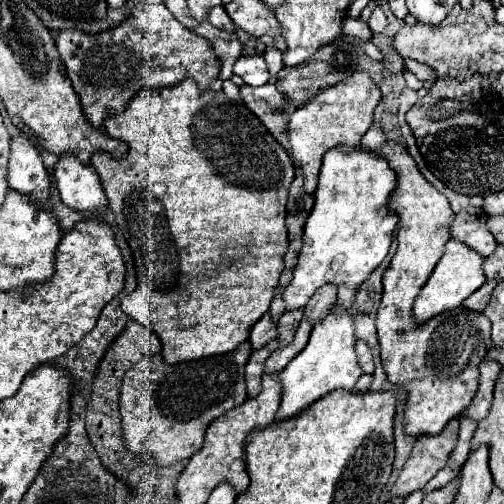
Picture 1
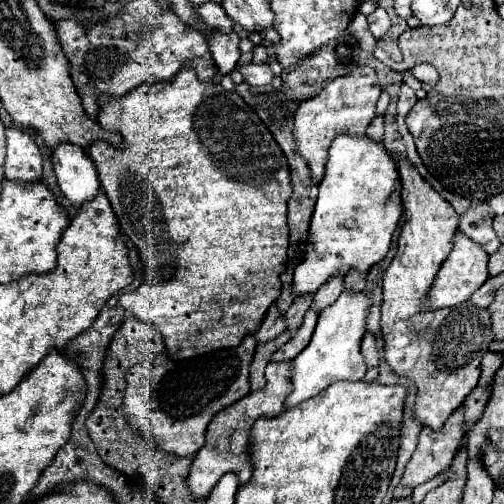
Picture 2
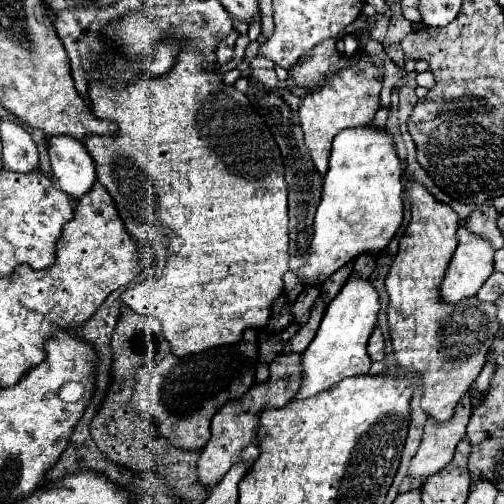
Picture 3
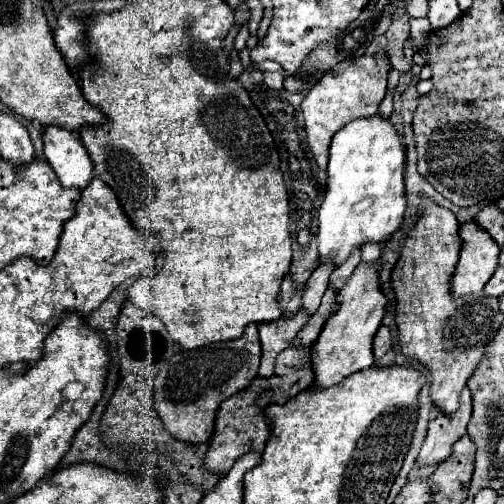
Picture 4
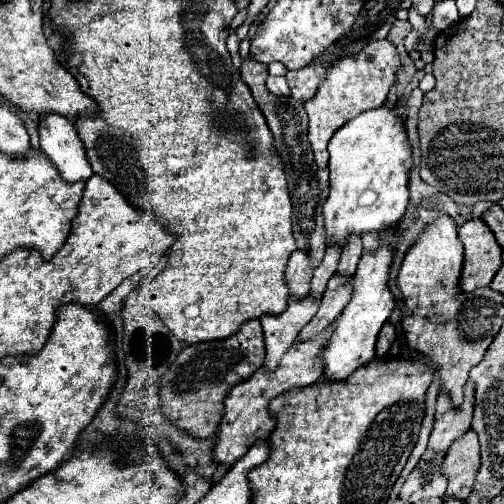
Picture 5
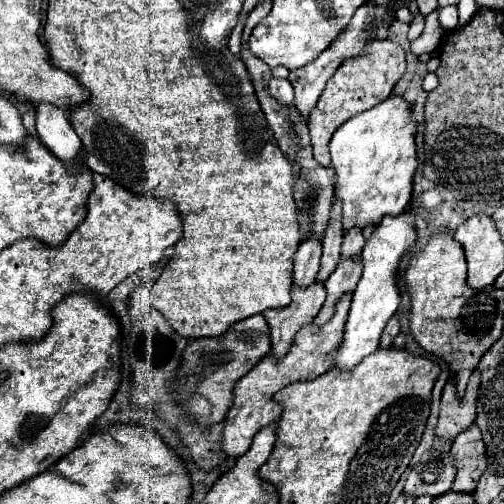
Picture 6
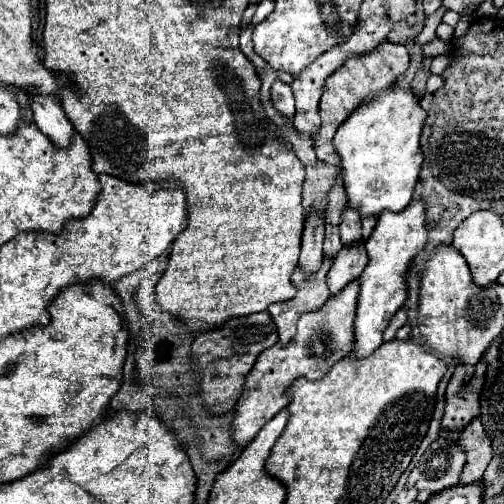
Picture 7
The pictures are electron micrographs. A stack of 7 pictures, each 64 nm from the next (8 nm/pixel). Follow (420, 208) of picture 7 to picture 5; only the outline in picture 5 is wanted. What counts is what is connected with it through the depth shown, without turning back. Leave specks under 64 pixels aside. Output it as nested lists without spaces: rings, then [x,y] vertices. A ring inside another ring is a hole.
[[[386,232],[380,236],[380,248],[374,252],[364,252],[358,270],[352,278],[352,298],[346,304],[344,312],[334,320],[334,332],[328,340],[328,344],[322,348],[322,362],[324,362],[324,378],[326,380],[344,380],[348,378],[356,368],[368,364],[374,354],[374,344],[378,338],[380,328],[388,320],[390,312],[394,310],[396,302],[394,296],[388,290],[388,266],[392,262],[394,244],[398,242],[396,232]]]

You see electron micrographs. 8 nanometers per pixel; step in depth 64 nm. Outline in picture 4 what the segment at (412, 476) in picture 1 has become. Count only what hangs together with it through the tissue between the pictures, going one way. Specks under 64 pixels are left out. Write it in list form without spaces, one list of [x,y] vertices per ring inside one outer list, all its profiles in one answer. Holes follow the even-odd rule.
[[[464,388],[460,396],[460,408],[454,414],[442,414],[440,410],[430,412],[428,434],[422,444],[422,450],[416,458],[418,466],[436,466],[450,458],[452,446],[466,434],[466,424],[472,414],[472,398],[470,390]]]

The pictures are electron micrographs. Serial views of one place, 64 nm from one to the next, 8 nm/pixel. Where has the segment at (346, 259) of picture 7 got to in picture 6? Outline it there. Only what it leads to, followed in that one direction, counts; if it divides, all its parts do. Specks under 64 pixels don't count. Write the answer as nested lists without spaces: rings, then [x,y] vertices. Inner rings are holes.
[[[342,260],[336,266],[336,270],[330,274],[330,278],[324,284],[328,296],[318,316],[314,318],[314,326],[324,326],[334,316],[336,302],[342,300],[342,296],[352,294],[356,290],[356,284],[360,280],[360,268],[362,268],[360,260]]]

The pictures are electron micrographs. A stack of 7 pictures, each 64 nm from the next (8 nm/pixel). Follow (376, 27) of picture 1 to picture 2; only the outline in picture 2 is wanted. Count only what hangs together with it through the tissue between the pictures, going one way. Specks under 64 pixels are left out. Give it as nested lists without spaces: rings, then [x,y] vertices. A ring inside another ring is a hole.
[[[376,8],[376,12],[368,16],[368,26],[370,26],[370,32],[374,34],[374,38],[382,38],[390,28],[390,18],[388,18],[386,10]]]

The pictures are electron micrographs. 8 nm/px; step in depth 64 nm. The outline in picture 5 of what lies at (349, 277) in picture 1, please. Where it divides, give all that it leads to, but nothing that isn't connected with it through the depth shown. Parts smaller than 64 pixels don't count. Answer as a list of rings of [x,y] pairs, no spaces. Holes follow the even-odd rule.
[[[376,108],[344,124],[328,144],[330,196],[322,208],[326,248],[346,248],[350,236],[384,232],[398,224],[408,204],[412,150],[396,108]]]

